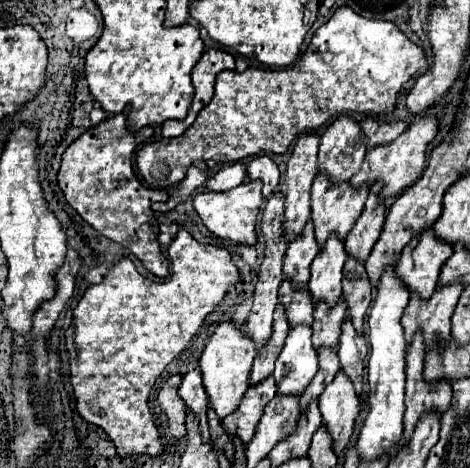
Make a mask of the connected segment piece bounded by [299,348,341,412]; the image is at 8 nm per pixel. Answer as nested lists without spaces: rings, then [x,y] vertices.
[[[319,348],[317,352],[319,352],[319,372],[315,374],[315,378],[311,380],[311,384],[307,386],[307,390],[299,398],[301,412],[307,412],[309,402],[317,400],[319,394],[325,390],[325,386],[331,384],[331,380],[341,370],[341,364],[339,364],[339,358],[337,358],[335,350],[331,350],[331,348]]]

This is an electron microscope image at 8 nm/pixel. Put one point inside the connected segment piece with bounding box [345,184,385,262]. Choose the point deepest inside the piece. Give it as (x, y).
(360, 242)

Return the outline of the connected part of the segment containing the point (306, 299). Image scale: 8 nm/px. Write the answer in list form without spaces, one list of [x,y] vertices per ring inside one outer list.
[[[289,280],[281,282],[279,290],[279,302],[285,308],[289,326],[299,326],[299,324],[313,324],[313,302],[309,296],[307,288],[293,288]]]

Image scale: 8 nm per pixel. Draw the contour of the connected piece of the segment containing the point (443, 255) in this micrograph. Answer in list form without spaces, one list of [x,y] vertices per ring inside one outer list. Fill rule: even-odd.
[[[429,228],[403,248],[395,266],[395,276],[411,294],[417,294],[421,300],[429,300],[435,292],[441,266],[451,252],[453,246],[435,240],[433,228]]]

